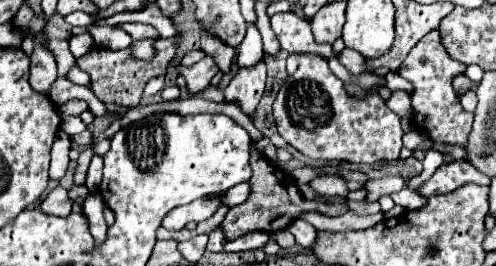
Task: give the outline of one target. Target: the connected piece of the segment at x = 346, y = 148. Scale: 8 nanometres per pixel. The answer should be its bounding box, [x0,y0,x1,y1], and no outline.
[273,54,401,164]

